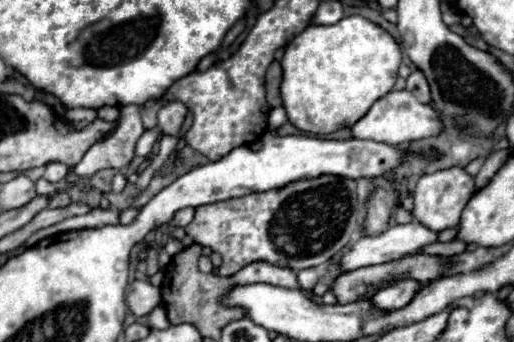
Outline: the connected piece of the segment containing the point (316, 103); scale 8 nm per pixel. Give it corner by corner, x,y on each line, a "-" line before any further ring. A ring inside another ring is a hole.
347,16
343,20
339,20
337,24
333,26
317,26
317,24
311,24
309,28
305,28
299,36
295,36
291,40
291,44
287,46
285,50
285,56
281,60
281,66
283,66
283,80
281,80
281,100
283,100
283,106
287,102
287,118
289,122
303,130
303,132
309,132
309,134
317,134
317,136
323,136
323,134
333,134
337,132
339,128
347,128
347,126
353,126
361,116
365,116
365,112
373,106
373,102
377,102
381,96
385,96
387,92
393,90
395,86
395,80
397,80
397,70
399,70
399,64
401,64
401,48
399,44
383,30
379,28
377,24
365,20
363,16

